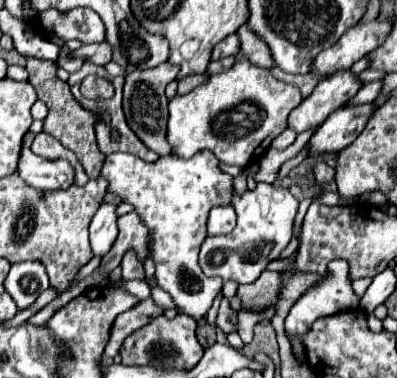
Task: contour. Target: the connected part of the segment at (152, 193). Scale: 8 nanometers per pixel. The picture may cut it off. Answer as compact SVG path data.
M200 151L190 159L178 157L178 155L168 155L160 157L156 163L146 163L130 153L110 153L106 155L104 167L102 167L102 177L108 179L110 187L108 191L118 193L126 203L132 203L136 207L136 213L140 219L146 223L154 237L154 263L156 263L156 281L158 285L172 297L176 309L194 321L200 321L206 317L208 309L212 307L214 297L222 289L222 281L218 279L208 279L202 269L198 267L198 251L200 245L206 237L206 219L208 211L214 205L228 205L230 203L230 193L232 193L232 177L222 173L218 169L218 159L212 155L212 151Z

